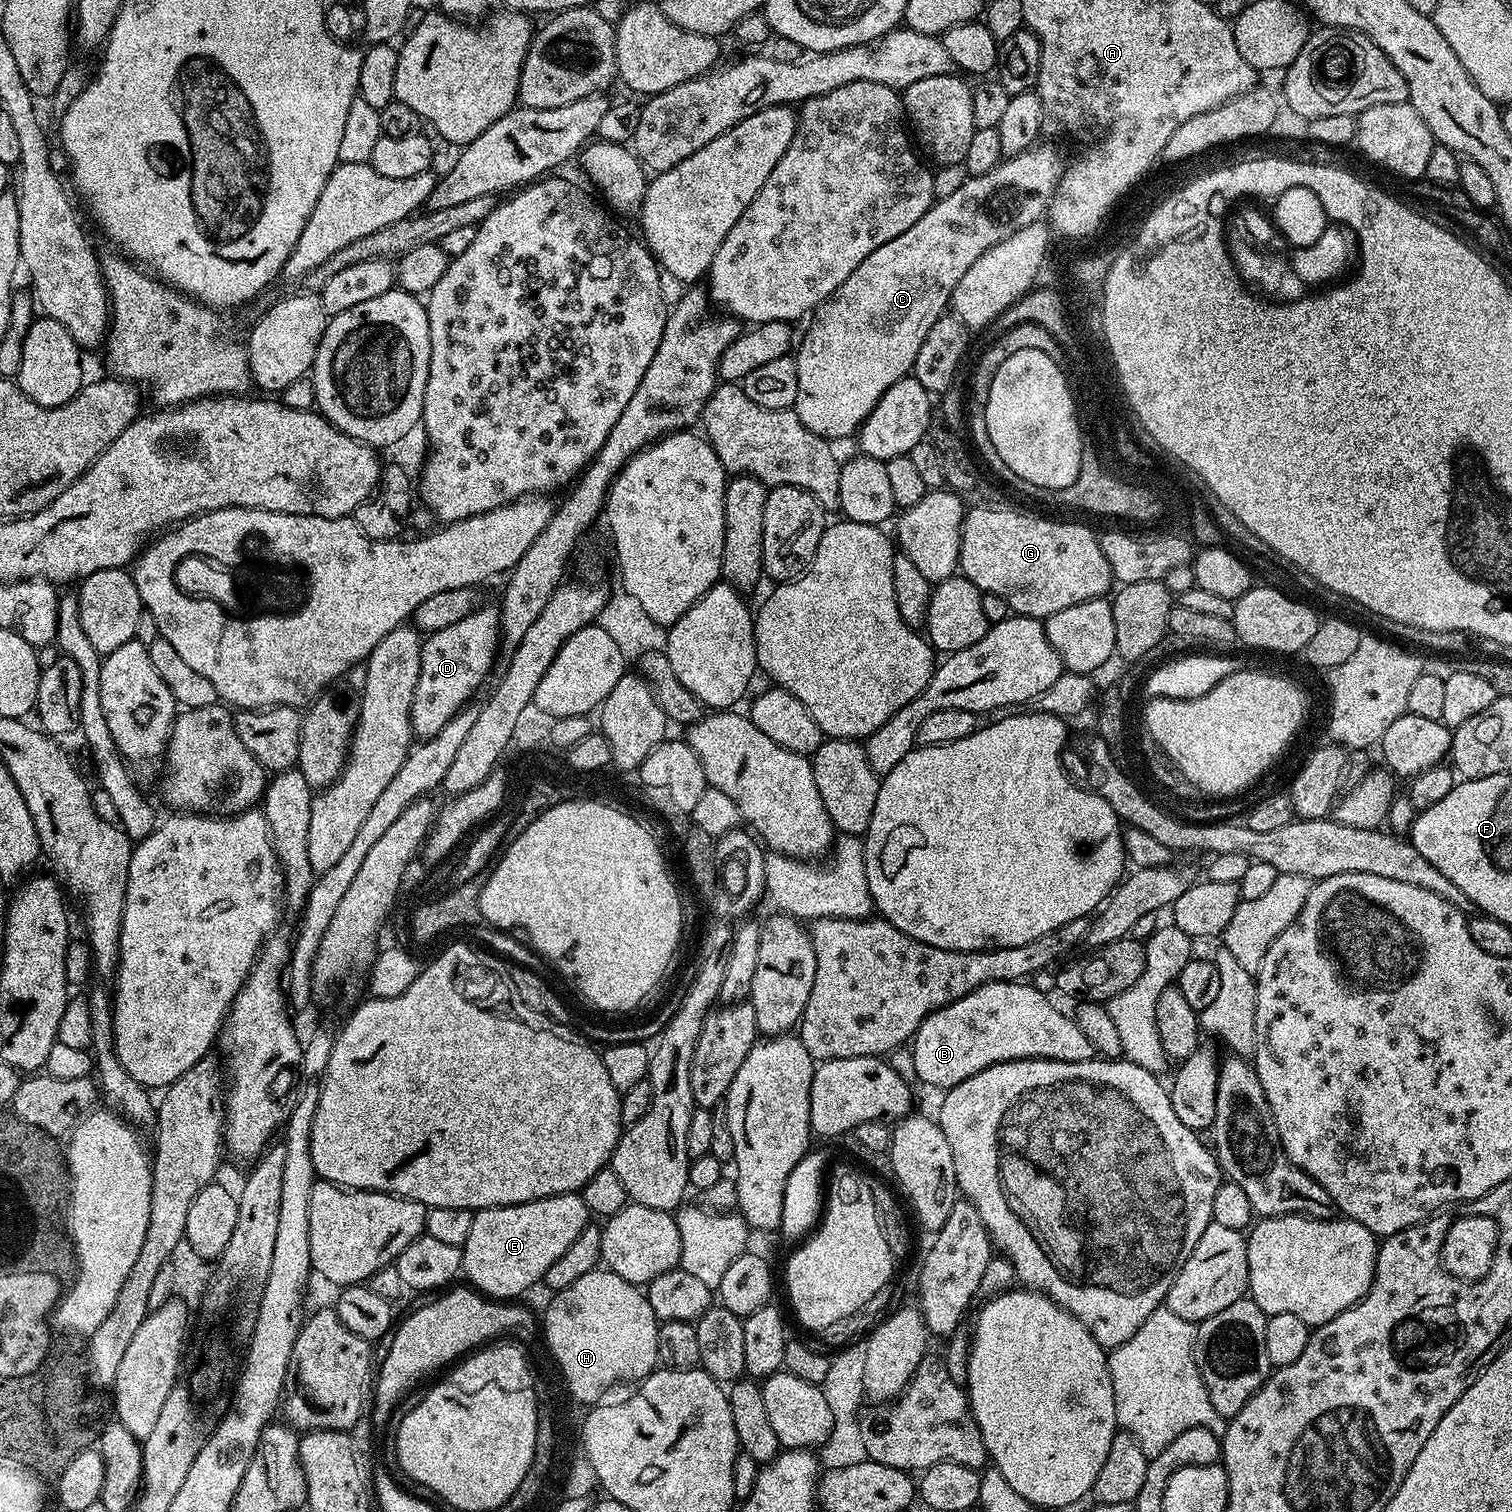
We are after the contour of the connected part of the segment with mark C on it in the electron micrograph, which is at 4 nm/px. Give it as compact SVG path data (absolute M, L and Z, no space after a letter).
M1048 142L1037 143L1022 154L1001 159L1000 163L994 166L994 170L990 170L986 174L968 176L954 194L933 202L930 210L926 210L926 214L922 214L922 218L918 218L918 222L914 222L914 226L910 226L910 230L898 234L898 238L890 238L890 242L886 242L886 246L878 246L878 250L874 250L874 254L870 254L870 258L866 258L866 262L862 262L862 266L858 266L858 270L854 270L854 274L850 274L850 278L846 278L846 282L842 282L842 286L838 286L838 290L834 290L834 294L815 309L814 315L811 317L811 320L813 319L812 325L809 326L804 341L801 344L799 341L794 352L794 359L798 366L798 398L794 410L798 414L802 426L806 426L806 430L823 436L829 442L837 442L836 440L842 439L843 436L855 437L859 433L861 424L874 410L874 406L878 406L882 394L886 394L886 390L890 390L890 386L894 386L894 382L904 379L913 371L915 358L918 357L918 350L922 347L923 339L926 338L930 328L938 322L941 316L949 311L954 286L958 286L958 282L962 282L962 274L966 274L966 270L970 270L970 266L974 266L974 262L978 262L978 258L982 258L982 254L986 254L986 250L990 250L990 246L1002 242L1012 232L1022 230L1023 227L1041 219L1047 213L1048 204L1052 201L1052 195L1060 181L1062 160L1060 164L1059 154L1050 145L1044 143Z

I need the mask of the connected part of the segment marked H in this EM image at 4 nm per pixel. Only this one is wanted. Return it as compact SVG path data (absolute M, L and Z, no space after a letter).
M597 1270L582 1274L578 1282L573 1282L566 1286L566 1290L555 1293L549 1308L542 1313L542 1326L548 1330L542 1336L543 1343L556 1348L556 1368L564 1375L569 1394L588 1404L587 1406L595 1405L607 1388L612 1388L623 1380L639 1382L657 1367L660 1324L654 1310L650 1310L647 1295L637 1285L618 1278L618 1274L613 1272Z

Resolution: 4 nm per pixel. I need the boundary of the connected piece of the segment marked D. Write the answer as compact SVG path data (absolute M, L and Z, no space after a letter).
M477 607L462 622L431 633L421 643L422 666L418 670L418 686L414 686L414 702L410 706L412 734L416 738L436 736L447 724L455 721L456 713L484 684L496 664L500 646L500 614L495 607Z

